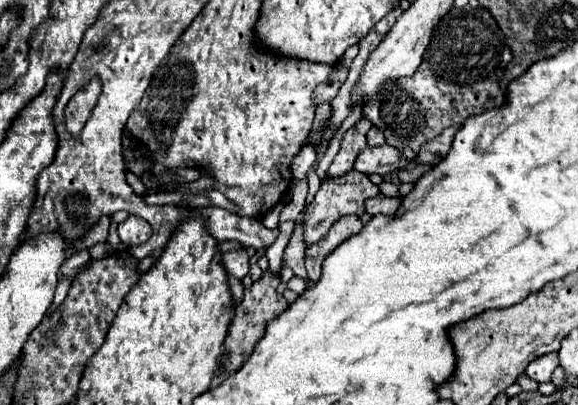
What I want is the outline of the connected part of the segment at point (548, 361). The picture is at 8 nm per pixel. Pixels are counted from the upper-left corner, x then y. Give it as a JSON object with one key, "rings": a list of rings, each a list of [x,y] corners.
{"rings":[[[546,355],[542,359],[536,359],[532,361],[528,367],[526,367],[526,375],[538,383],[548,383],[550,377],[552,377],[552,371],[558,367],[558,355]]]}

